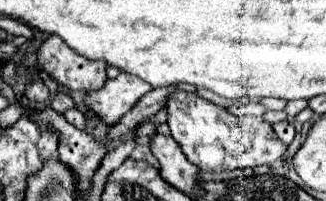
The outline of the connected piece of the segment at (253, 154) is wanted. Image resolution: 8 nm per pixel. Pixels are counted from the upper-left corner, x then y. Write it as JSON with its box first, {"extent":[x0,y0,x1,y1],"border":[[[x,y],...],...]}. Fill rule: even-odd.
{"extent":[167,92,287,170],"border":[[[175,92],[167,100],[167,124],[171,136],[181,146],[183,154],[201,170],[237,170],[249,166],[271,164],[285,154],[287,144],[283,144],[273,126],[259,116],[233,116],[223,106],[211,104],[197,94]]]}

